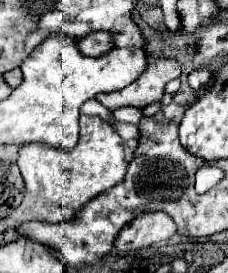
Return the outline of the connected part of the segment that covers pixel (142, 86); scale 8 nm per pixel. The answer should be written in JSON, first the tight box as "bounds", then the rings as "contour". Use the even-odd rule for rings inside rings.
{"bounds":[97,53,181,109],"contour":[[[149,53],[145,71],[131,85],[111,93],[99,93],[97,101],[107,109],[147,107],[151,103],[159,103],[163,97],[165,83],[179,75],[181,75],[181,67],[175,59]]]}

